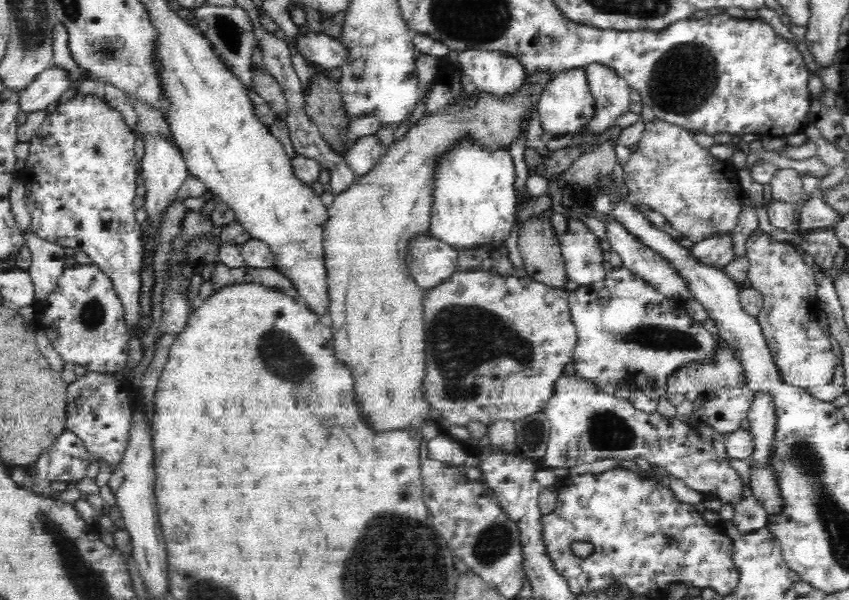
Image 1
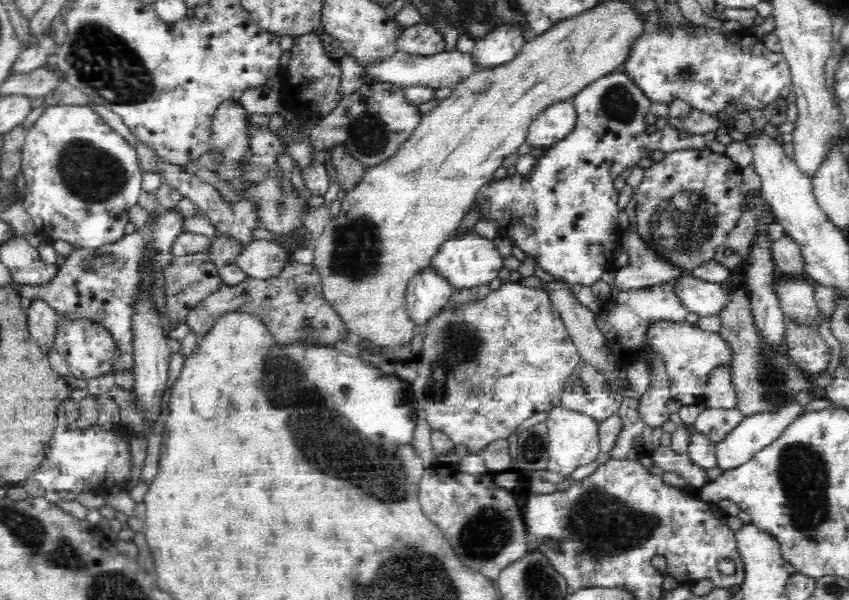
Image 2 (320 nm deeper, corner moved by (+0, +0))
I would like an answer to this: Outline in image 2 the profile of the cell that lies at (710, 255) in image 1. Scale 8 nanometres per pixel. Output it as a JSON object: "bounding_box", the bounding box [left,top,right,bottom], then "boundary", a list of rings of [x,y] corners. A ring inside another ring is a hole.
{"bounding_box":[614,232,684,289],"boundary":[[[623,232],[620,246],[628,253],[626,265],[615,269],[614,287],[639,289],[671,282],[684,275],[684,269],[656,253],[637,232]]]}

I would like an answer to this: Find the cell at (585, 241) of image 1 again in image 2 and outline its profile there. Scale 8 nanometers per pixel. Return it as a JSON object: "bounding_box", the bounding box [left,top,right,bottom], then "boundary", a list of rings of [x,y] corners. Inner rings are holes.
{"bounding_box":[474,70,706,285],"boundary":[[[620,70],[606,74],[586,86],[574,96],[573,103],[577,114],[574,130],[546,150],[526,176],[519,173],[507,175],[482,186],[474,206],[478,205],[480,220],[490,220],[498,228],[506,227],[508,238],[526,256],[534,258],[545,272],[571,285],[591,285],[602,278],[604,271],[614,268],[615,250],[620,246],[623,233],[618,225],[619,191],[614,188],[614,180],[627,169],[632,170],[642,159],[649,158],[654,150],[664,153],[678,149],[705,150],[706,140],[703,135],[682,138],[678,129],[668,125],[652,134],[647,133],[644,118],[652,103]]]}

